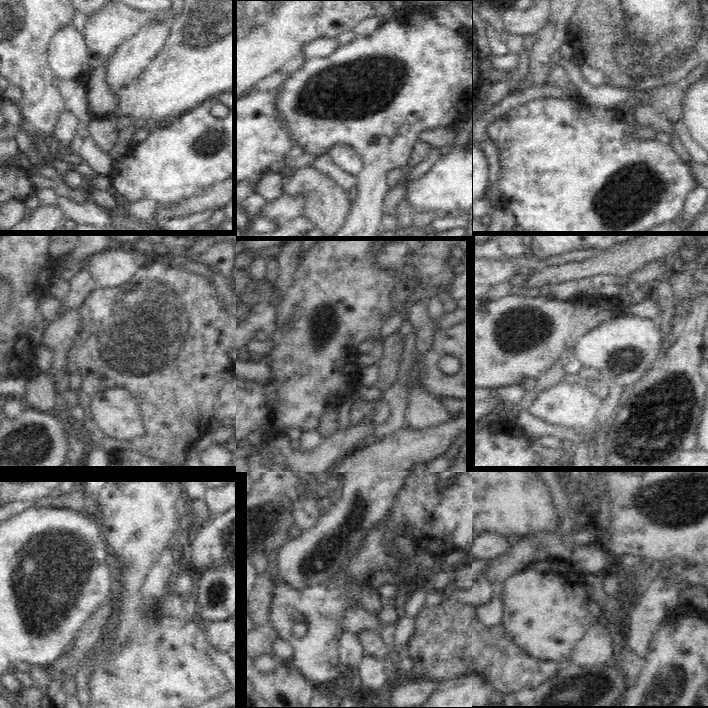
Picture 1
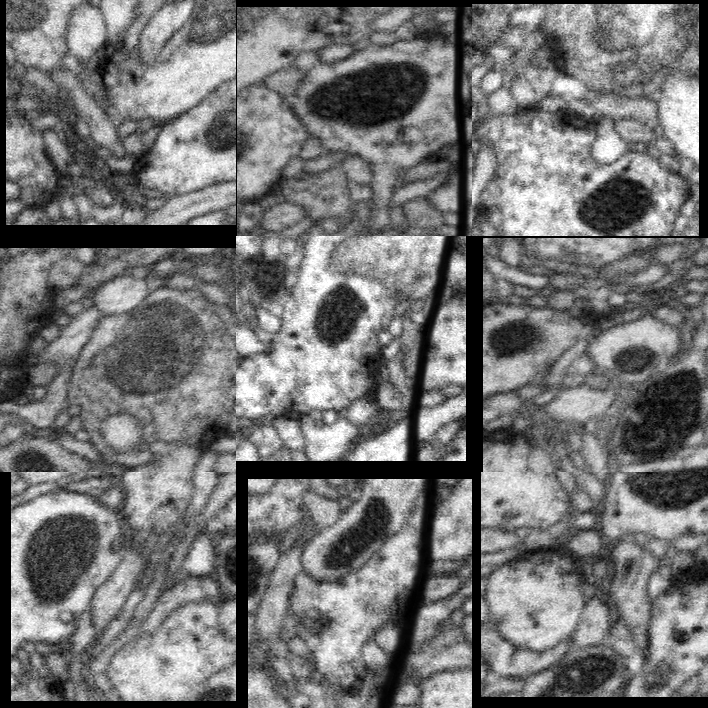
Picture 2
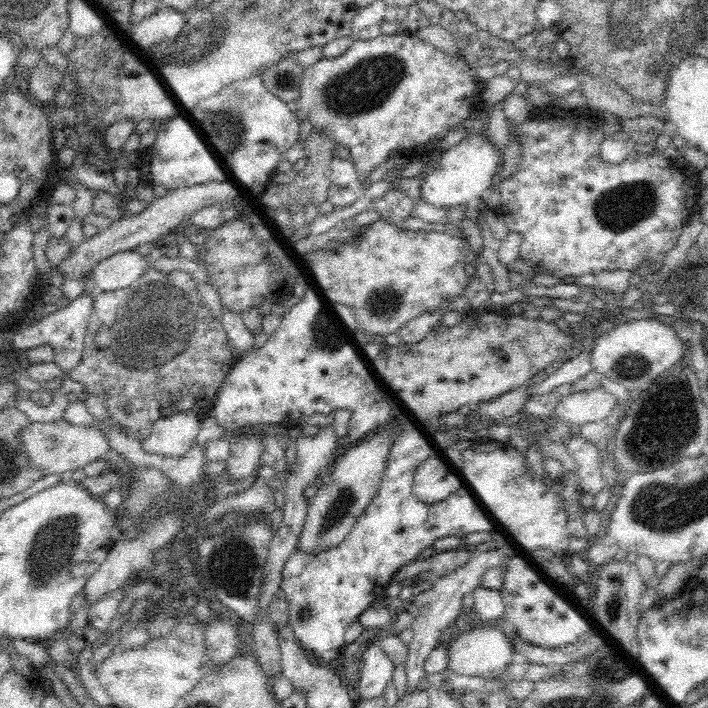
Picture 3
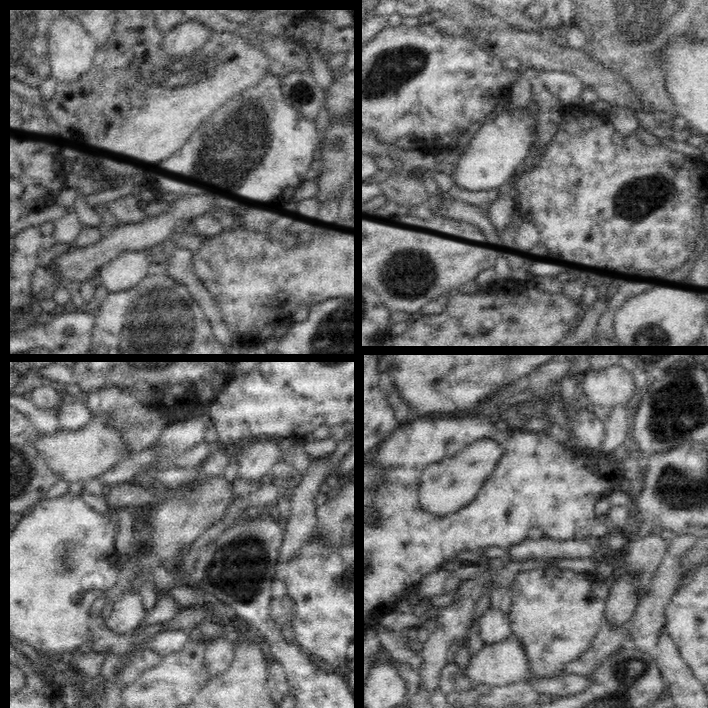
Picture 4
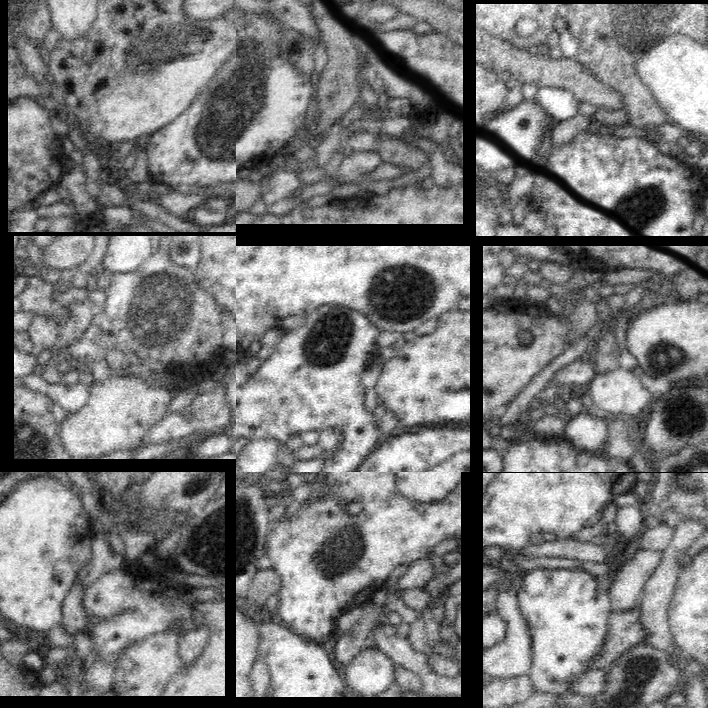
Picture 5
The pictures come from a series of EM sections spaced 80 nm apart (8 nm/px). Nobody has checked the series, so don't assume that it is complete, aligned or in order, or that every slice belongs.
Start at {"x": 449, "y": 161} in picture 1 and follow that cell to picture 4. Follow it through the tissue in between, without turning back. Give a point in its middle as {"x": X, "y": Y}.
{"x": 489, "y": 159}

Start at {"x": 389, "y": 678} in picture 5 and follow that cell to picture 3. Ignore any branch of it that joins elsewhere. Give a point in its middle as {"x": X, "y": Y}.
{"x": 376, "y": 670}

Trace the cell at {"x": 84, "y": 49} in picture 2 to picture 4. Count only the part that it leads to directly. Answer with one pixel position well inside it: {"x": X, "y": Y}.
{"x": 72, "y": 53}

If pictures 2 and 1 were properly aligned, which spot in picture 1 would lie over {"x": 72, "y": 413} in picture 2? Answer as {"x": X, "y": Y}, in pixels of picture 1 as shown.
{"x": 70, "y": 387}

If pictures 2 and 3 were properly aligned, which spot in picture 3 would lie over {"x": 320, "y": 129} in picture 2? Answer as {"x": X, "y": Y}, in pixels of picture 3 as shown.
{"x": 306, "y": 130}

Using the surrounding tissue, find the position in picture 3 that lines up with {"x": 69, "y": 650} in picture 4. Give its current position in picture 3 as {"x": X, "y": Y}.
{"x": 48, "y": 632}

